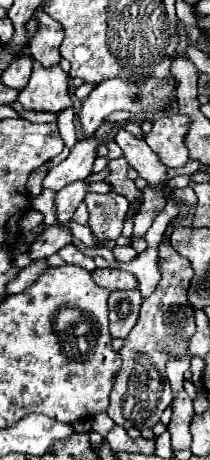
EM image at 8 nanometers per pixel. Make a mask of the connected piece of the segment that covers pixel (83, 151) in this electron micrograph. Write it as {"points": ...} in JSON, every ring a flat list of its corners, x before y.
{"points":[[104,123,104,125,100,125,100,129,96,131,94,137,90,137,86,141,78,141,70,149,68,159,64,159,62,163,58,163,50,169,50,173,42,181,42,187,58,193,68,183,78,181,78,179,86,179,92,173,92,165,96,159,96,147,114,127,116,127,114,123]]}

